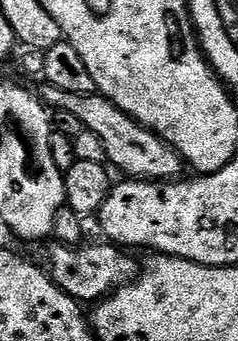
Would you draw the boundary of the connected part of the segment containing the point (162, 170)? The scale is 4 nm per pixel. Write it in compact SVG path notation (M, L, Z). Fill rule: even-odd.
M48 84L42 85L39 93L42 102L50 111L62 110L72 112L83 120L87 130L95 132L103 140L107 148L107 156L112 165L117 165L122 170L122 175L133 180L173 180L183 170L183 163L177 152L170 148L153 130L141 126L127 112L123 112L111 100L101 94L80 94L79 92L63 92L63 88L55 88Z

